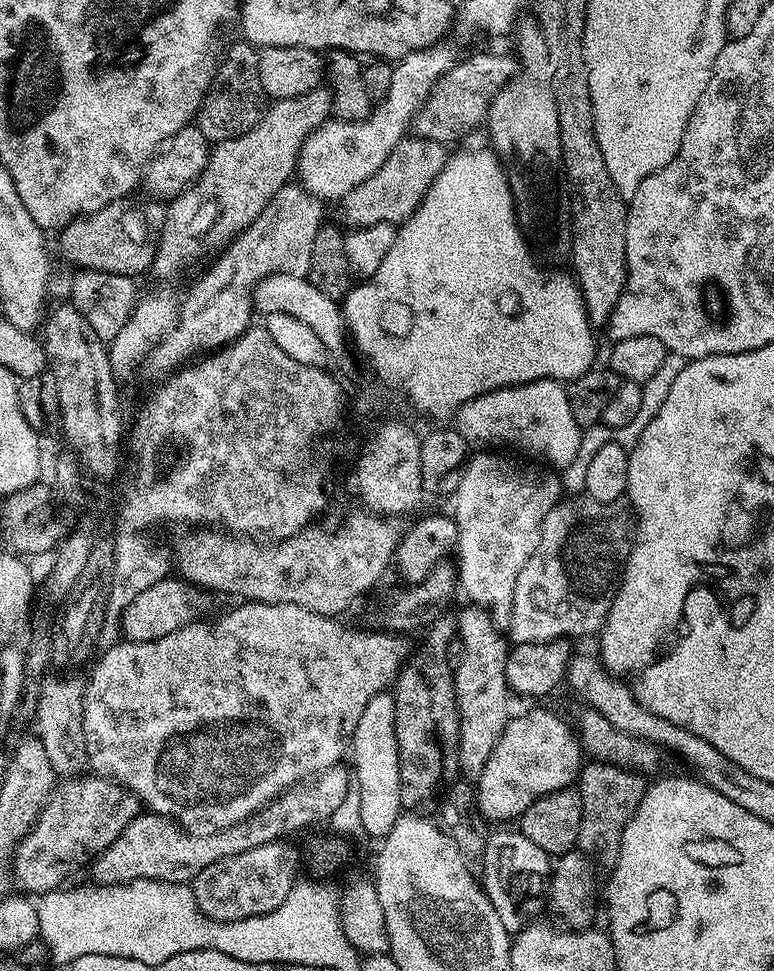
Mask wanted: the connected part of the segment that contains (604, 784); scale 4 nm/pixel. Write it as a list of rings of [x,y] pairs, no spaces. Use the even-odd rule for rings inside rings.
[[[603,760],[585,763],[578,777],[578,791],[582,798],[582,826],[576,839],[579,851],[601,865],[615,864],[622,846],[622,834],[634,810],[638,810],[638,802],[642,802],[645,787],[645,777],[631,768],[619,768]]]

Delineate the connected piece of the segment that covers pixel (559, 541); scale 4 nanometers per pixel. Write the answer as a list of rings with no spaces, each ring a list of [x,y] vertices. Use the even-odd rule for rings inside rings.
[[[576,494],[554,505],[542,522],[538,550],[534,550],[530,562],[522,566],[522,574],[518,574],[518,586],[514,586],[512,619],[506,628],[511,643],[595,637],[610,614],[616,587],[620,584],[628,551],[632,548],[633,536],[634,520],[623,503],[594,502],[587,494]]]

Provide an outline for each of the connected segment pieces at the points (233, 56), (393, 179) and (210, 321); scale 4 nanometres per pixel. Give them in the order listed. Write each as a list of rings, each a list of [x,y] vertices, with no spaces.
[[[237,39],[237,44],[232,44],[225,50],[224,56],[217,63],[216,75],[212,77],[212,85],[204,93],[203,100],[200,101],[199,109],[194,117],[194,126],[202,130],[202,134],[208,140],[209,145],[215,146],[226,142],[230,138],[238,138],[246,134],[263,118],[270,101],[266,93],[262,90],[262,78],[258,75],[258,58],[260,53],[255,44],[249,44],[247,40]]]
[[[415,134],[409,135],[398,146],[394,146],[390,158],[386,158],[386,162],[382,162],[382,166],[378,166],[378,170],[374,170],[374,174],[366,178],[366,182],[354,186],[354,190],[342,197],[338,204],[341,218],[352,230],[371,224],[403,224],[415,214],[416,207],[438,178],[448,157],[445,145],[424,140]]]
[[[299,183],[284,184],[282,190],[278,190],[278,194],[270,198],[266,210],[262,210],[262,214],[258,214],[258,218],[254,218],[254,222],[250,222],[250,226],[239,233],[236,239],[213,259],[217,260],[197,278],[196,285],[188,292],[188,297],[185,300],[183,297],[178,308],[176,325],[152,348],[150,365],[152,364],[153,374],[161,376],[160,378],[167,377],[185,362],[211,350],[219,350],[247,332],[253,323],[252,316],[254,317],[252,291],[256,289],[258,282],[262,282],[270,274],[277,272],[307,276],[310,270],[310,250],[314,250],[314,238],[326,220],[324,208],[322,201],[317,196],[311,196]]]

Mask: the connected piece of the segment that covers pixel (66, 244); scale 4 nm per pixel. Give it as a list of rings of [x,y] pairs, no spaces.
[[[156,198],[136,199],[115,200],[88,216],[77,216],[65,228],[59,229],[63,259],[77,269],[89,272],[109,272],[133,278],[139,277],[139,272],[147,273],[156,257],[166,208]]]

